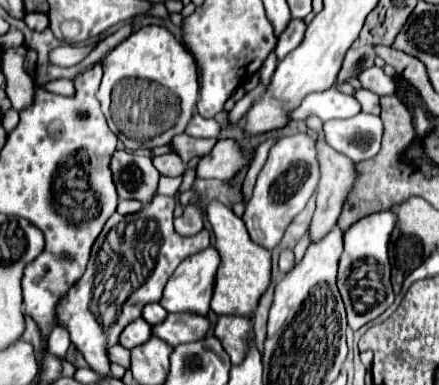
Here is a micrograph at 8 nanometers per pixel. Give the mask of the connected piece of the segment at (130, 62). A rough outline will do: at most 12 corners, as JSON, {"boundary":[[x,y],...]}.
{"boundary":[[141,27],[101,65],[97,97],[125,149],[185,131],[189,51]]}

